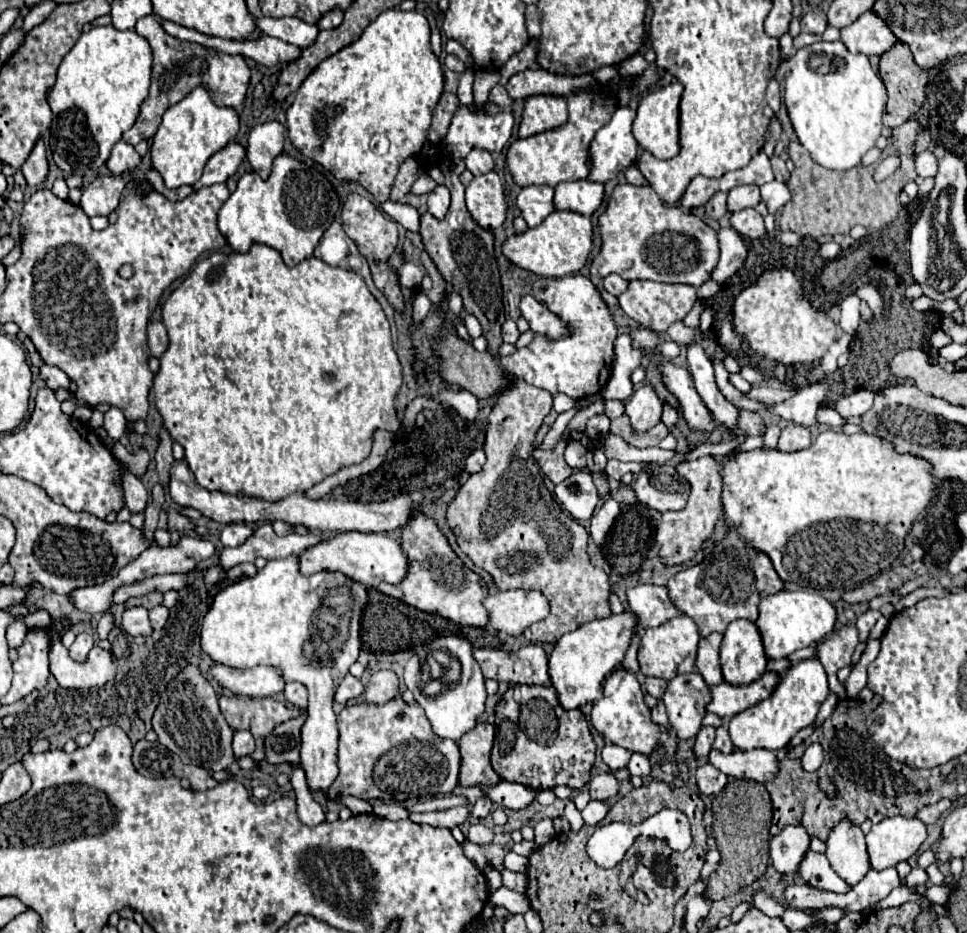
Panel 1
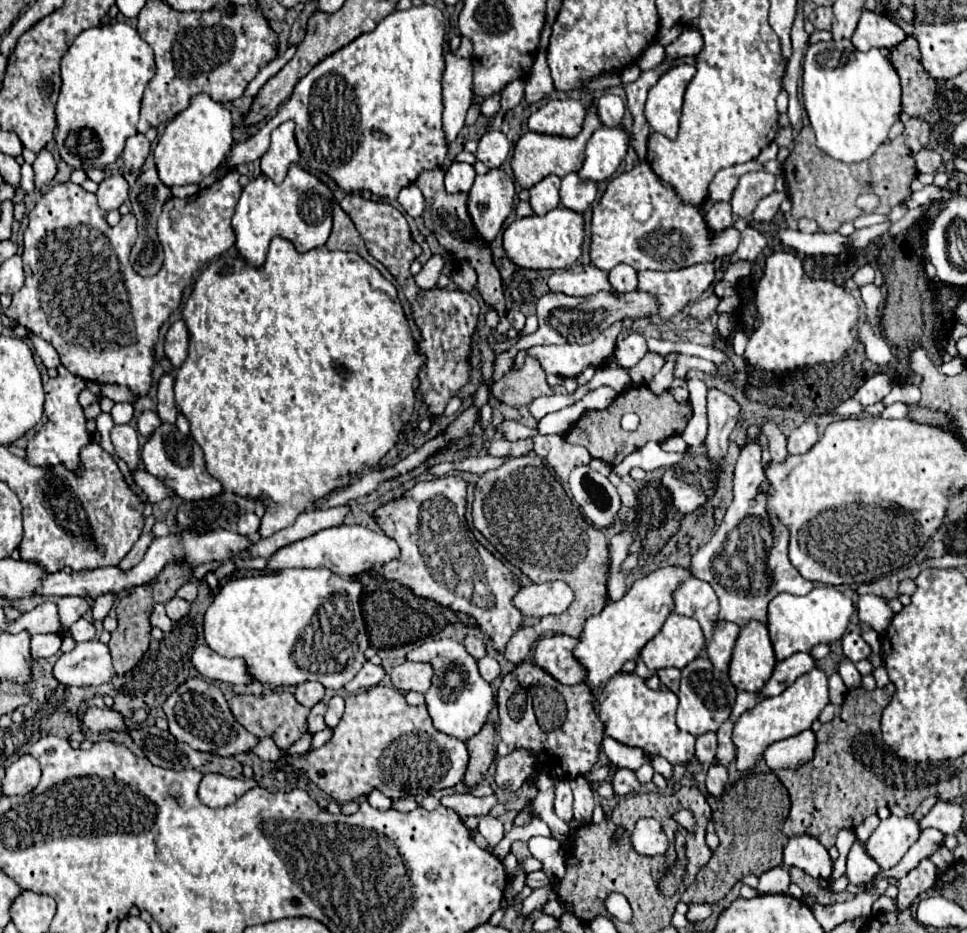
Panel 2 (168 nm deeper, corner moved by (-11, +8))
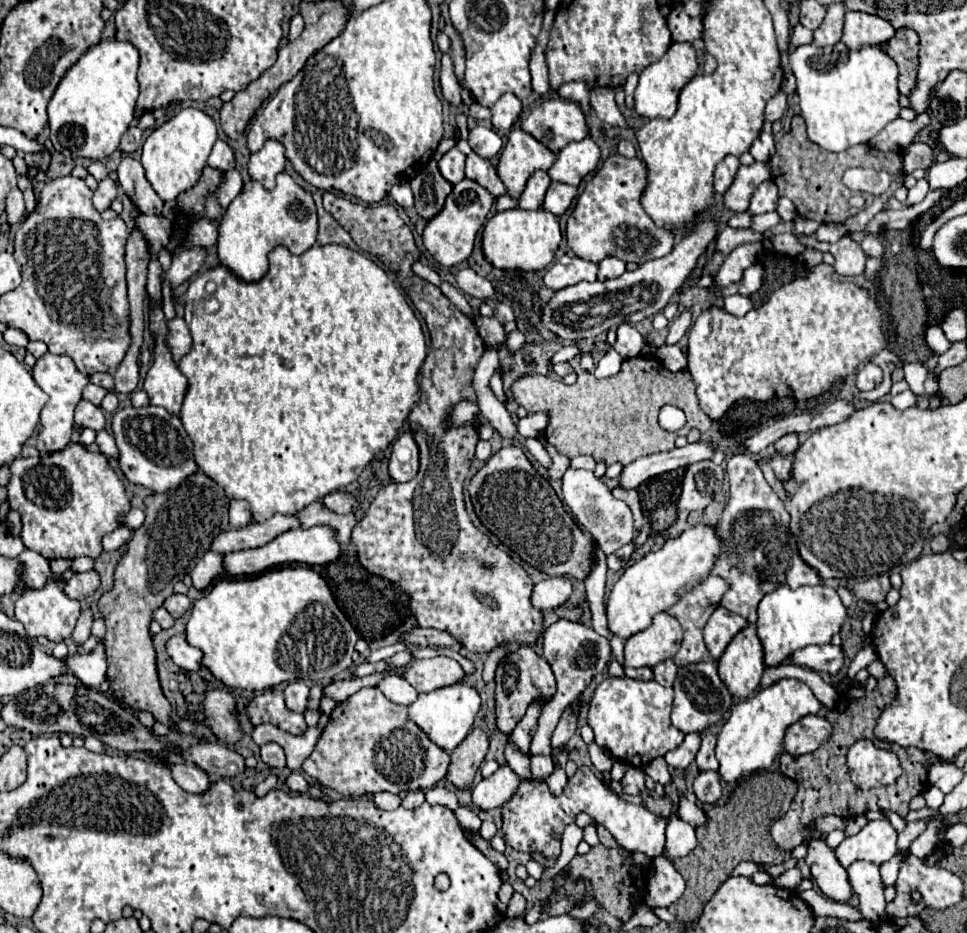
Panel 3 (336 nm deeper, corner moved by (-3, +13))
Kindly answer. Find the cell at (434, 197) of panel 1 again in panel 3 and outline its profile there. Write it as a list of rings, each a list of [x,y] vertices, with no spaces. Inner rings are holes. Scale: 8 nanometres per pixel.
[[[454,146],[452,150],[448,150],[442,160],[438,162],[442,176],[450,182],[450,184],[458,184],[464,178],[464,160],[466,156]]]

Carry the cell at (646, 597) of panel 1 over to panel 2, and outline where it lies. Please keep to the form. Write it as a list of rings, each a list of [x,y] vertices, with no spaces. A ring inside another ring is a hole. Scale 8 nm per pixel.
[[[690,577],[680,583],[674,591],[674,611],[678,615],[694,617],[700,623],[706,641],[710,641],[712,627],[718,617],[718,597],[706,581]]]

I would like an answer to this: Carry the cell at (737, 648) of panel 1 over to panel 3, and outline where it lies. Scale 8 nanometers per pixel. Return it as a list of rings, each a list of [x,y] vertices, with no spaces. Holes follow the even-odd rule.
[[[756,626],[740,630],[718,660],[720,680],[732,696],[748,698],[756,692],[764,672],[764,652]]]

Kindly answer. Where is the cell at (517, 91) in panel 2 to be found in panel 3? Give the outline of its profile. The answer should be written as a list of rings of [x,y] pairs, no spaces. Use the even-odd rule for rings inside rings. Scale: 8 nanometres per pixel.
[[[504,94],[490,110],[492,110],[492,126],[496,130],[510,130],[510,126],[520,116],[522,102],[514,94]]]

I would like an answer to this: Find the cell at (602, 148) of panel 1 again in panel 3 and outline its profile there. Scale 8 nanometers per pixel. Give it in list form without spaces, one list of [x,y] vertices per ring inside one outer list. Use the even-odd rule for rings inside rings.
[[[588,136],[580,142],[570,142],[568,146],[564,146],[556,156],[556,162],[548,170],[548,176],[554,182],[578,186],[586,174],[596,170],[598,162],[600,162],[600,148]]]

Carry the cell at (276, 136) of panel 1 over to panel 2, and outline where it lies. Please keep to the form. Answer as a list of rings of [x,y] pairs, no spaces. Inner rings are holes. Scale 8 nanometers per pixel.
[[[286,121],[280,127],[276,127],[272,131],[270,149],[260,159],[262,173],[270,177],[274,183],[282,183],[288,173],[288,167],[300,159],[296,137],[294,137],[294,127],[296,125],[292,121]]]

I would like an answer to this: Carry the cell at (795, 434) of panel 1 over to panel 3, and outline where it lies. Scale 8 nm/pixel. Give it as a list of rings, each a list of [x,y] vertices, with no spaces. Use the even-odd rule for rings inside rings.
[[[786,434],[786,436],[782,436],[782,438],[776,440],[774,448],[776,448],[778,454],[788,456],[788,454],[792,454],[798,448],[798,436],[796,434]]]

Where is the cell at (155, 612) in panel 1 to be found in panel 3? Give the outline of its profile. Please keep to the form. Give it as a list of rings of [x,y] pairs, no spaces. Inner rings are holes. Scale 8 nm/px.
[[[172,594],[172,596],[164,602],[164,608],[172,614],[172,618],[180,618],[180,616],[184,616],[184,612],[190,608],[190,600],[188,600],[188,596],[184,596],[184,594]]]

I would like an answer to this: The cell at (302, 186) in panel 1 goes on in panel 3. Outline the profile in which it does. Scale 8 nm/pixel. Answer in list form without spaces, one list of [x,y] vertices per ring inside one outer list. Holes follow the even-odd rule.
[[[282,172],[276,178],[276,188],[264,190],[264,186],[260,182],[248,182],[244,184],[242,192],[230,202],[222,222],[220,222],[220,234],[218,234],[218,258],[222,266],[228,266],[228,270],[232,270],[232,274],[236,274],[236,278],[240,278],[242,282],[258,282],[266,272],[268,272],[268,252],[276,246],[286,246],[290,252],[294,254],[302,254],[308,248],[314,246],[316,242],[316,234],[318,234],[318,218],[316,218],[316,206],[314,200],[310,196],[310,192],[302,190],[286,172]]]

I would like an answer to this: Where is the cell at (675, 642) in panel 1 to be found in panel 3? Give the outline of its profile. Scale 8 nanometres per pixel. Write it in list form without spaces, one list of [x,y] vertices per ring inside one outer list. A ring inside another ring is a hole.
[[[660,612],[654,616],[652,624],[632,634],[632,638],[624,644],[624,666],[644,668],[656,666],[672,658],[682,642],[682,626],[668,612]]]

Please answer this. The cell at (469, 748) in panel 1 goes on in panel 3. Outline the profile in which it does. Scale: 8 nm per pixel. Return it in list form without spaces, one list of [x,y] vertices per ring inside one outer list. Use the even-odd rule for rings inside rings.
[[[474,728],[462,740],[462,744],[450,754],[450,766],[446,778],[460,790],[470,788],[476,770],[484,762],[486,752],[488,752],[488,736],[480,728]]]

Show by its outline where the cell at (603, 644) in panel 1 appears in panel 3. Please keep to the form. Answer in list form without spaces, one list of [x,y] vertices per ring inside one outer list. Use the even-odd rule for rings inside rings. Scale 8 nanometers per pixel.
[[[696,524],[684,530],[678,538],[666,540],[660,550],[648,552],[644,558],[634,562],[630,568],[626,568],[626,572],[612,588],[606,606],[610,630],[622,640],[626,640],[632,634],[648,628],[658,612],[664,612],[674,606],[684,594],[692,592],[706,576],[710,576],[710,570],[720,550],[722,544],[720,536],[716,534],[716,526]]]

